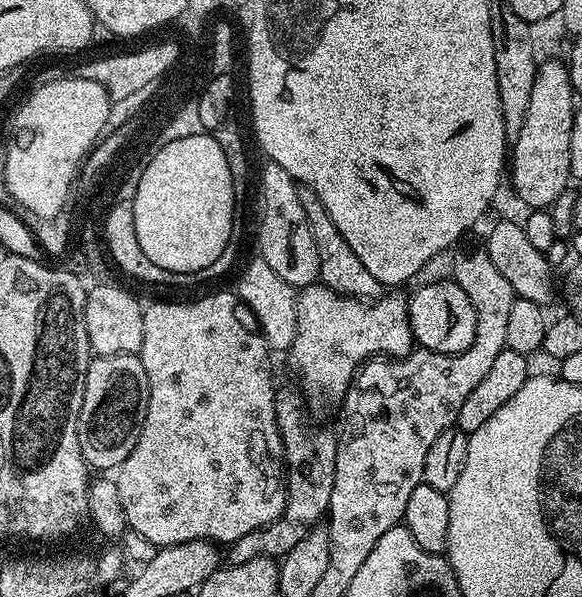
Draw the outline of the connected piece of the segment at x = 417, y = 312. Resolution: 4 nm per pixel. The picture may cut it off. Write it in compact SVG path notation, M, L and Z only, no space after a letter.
M451 278L424 284L416 293L411 293L408 321L412 327L413 341L430 352L453 356L469 348L476 337L476 307L472 304L471 295Z

